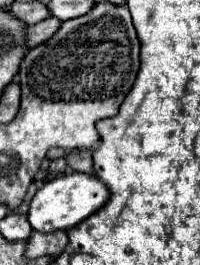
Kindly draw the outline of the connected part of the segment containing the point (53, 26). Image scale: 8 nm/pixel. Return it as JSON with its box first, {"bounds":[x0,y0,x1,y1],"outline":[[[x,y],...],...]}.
{"bounds":[28,17,62,49],"outline":[[[48,17],[48,19],[44,19],[44,21],[40,21],[40,23],[32,25],[32,27],[28,27],[28,47],[32,49],[32,47],[44,43],[46,39],[50,39],[60,29],[60,23],[62,21],[56,19],[56,17]]]}

